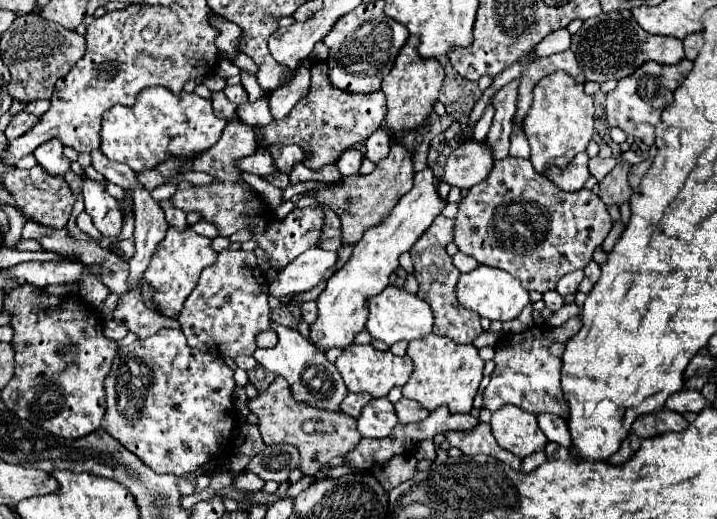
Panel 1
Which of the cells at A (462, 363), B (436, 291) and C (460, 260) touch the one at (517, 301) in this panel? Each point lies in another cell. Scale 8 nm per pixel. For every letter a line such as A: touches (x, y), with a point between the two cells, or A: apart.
A: apart
B: touches (459, 301)
C: touches (469, 271)

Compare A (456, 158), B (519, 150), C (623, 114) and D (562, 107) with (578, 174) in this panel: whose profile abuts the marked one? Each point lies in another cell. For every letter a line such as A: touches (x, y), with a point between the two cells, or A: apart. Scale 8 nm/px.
A: apart
B: apart
C: apart
D: touches (567, 164)

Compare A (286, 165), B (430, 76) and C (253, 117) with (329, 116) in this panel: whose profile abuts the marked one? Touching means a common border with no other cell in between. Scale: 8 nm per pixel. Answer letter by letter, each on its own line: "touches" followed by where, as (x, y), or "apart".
A: touches (289, 144)
B: touches (385, 105)
C: touches (264, 125)

